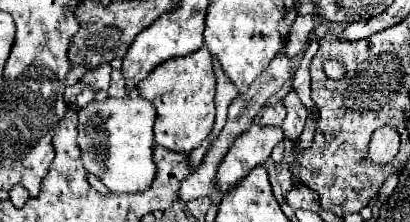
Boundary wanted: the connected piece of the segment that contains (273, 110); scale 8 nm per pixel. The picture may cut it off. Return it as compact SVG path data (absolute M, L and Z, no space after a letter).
M276 102L276 104L268 104L262 112L262 116L258 118L258 124L260 126L280 126L282 120L286 116L286 110L284 110L284 104L282 102Z

